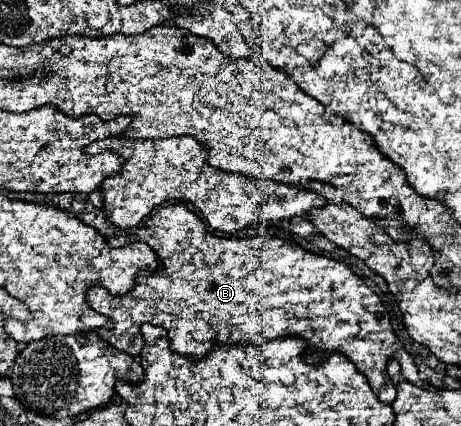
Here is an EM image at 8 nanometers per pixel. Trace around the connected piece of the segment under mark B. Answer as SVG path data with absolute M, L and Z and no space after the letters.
M170 204L166 208L160 208L156 214L148 216L144 220L144 226L140 226L134 232L134 238L146 242L160 256L164 264L160 276L144 274L136 278L136 288L122 298L112 296L102 286L94 286L88 292L88 304L96 312L114 320L112 330L96 329L98 336L108 344L112 344L114 348L124 350L130 356L138 356L140 326L144 322L162 326L168 332L170 348L176 354L196 360L204 358L214 344L228 344L228 346L266 344L274 338L298 336L308 342L308 350L304 352L308 364L320 366L322 356L332 352L344 354L368 378L372 390L384 404L392 404L396 400L396 388L386 374L388 360L400 362L402 376L406 380L410 380L412 384L426 386L426 382L418 378L418 368L412 356L404 350L402 342L396 338L394 328L390 324L390 314L384 308L382 300L344 262L312 254L302 246L298 246L296 242L268 234L250 236L250 238L214 236L212 232L206 230L205 224L182 204Z

